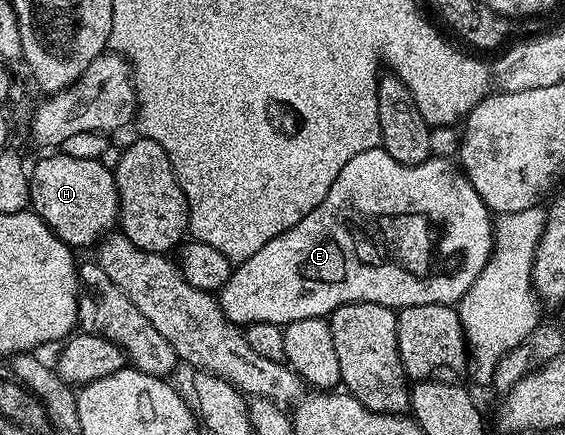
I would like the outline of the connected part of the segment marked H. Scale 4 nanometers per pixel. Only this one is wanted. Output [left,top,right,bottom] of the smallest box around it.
[28,151,120,247]

